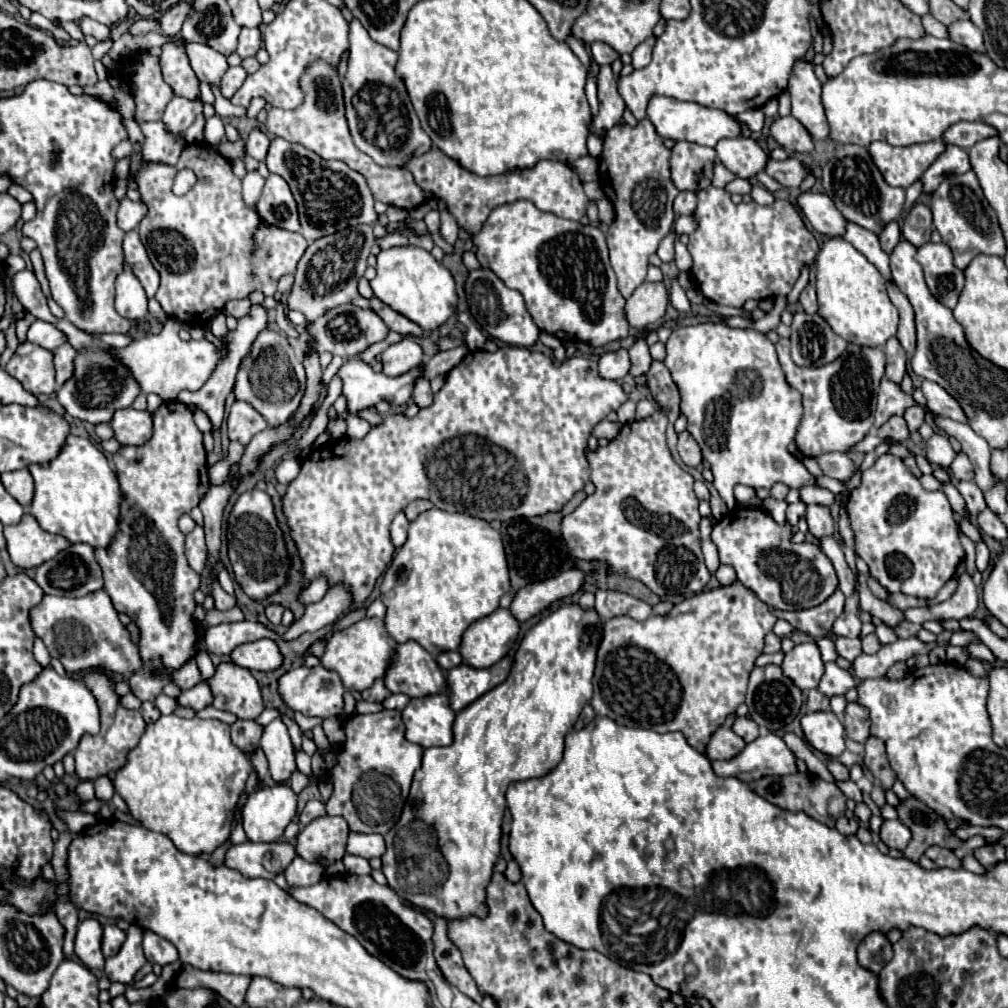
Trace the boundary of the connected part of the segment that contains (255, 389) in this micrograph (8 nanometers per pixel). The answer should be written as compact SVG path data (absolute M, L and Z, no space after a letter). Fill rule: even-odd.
M270 328L262 330L250 350L250 356L242 360L236 384L234 384L234 396L236 400L248 402L254 410L258 410L270 426L280 426L292 414L298 410L298 404L306 390L306 372L302 360L294 354L294 348L290 346L288 338L280 332L274 332Z

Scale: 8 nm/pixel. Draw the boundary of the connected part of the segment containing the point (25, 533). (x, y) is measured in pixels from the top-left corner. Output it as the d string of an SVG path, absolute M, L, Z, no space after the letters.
M24 514L14 526L4 526L4 538L8 554L18 568L36 568L70 546L64 536L42 530L32 514Z

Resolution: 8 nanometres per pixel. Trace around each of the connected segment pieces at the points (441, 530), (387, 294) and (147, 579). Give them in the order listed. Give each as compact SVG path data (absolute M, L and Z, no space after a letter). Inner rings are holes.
M440 508L422 512L422 516L410 522L408 540L394 554L380 584L380 598L388 608L384 618L388 634L394 638L394 642L414 640L432 656L446 650L458 650L464 630L472 622L492 614L498 608L498 600L506 592L510 592L510 578L500 532L496 532L486 520L464 512L450 514Z
M394 246L380 250L376 256L376 276L370 280L374 296L392 310L404 314L424 330L434 330L456 314L456 288L452 274L434 260L434 256L418 246Z
M180 400L162 402L162 406L152 414L154 434L142 446L120 446L120 450L112 456L112 464L116 468L116 476L122 490L120 504L120 524L116 536L110 546L96 548L94 556L104 572L104 590L110 594L114 608L118 612L126 612L140 628L140 656L146 658L146 666L136 672L128 684L132 693L143 701L154 701L163 692L166 684L171 682L170 676L150 676L152 668L162 668L160 660L154 658L170 658L170 668L180 668L188 658L192 658L196 644L196 620L192 612L196 602L192 594L200 586L200 576L188 566L184 556L184 534L178 530L178 518L184 512L190 512L202 496L210 488L208 466L206 466L206 450L202 446L202 432L194 424L192 410Z

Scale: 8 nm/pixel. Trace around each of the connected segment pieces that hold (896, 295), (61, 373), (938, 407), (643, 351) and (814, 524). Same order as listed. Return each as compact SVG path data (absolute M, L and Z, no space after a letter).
M886 282L886 286L888 286L890 300L896 304L896 308L900 312L900 324L898 324L896 338L902 344L902 348L906 350L906 354L914 354L914 348L916 348L916 326L914 326L912 306L910 306L908 298L896 288L896 284Z
M62 344L54 350L54 364L56 364L56 384L62 388L70 376L74 376L74 356L78 356L76 348L70 348L70 344Z
M924 380L922 382L922 392L928 400L928 410L934 412L936 416L942 416L942 418L952 418L956 422L968 422L966 420L966 414L962 412L962 406L958 404L958 400L954 400L942 386L938 386L936 382L930 382L930 380Z
M636 340L634 346L630 348L630 362L632 362L632 368L630 368L630 374L632 376L640 376L640 374L646 374L650 364L652 364L652 356L650 356L650 348L646 344L646 340Z
M808 504L806 520L808 520L810 532L812 532L816 538L822 538L822 536L834 532L834 520L832 520L832 516L830 516L828 506Z

